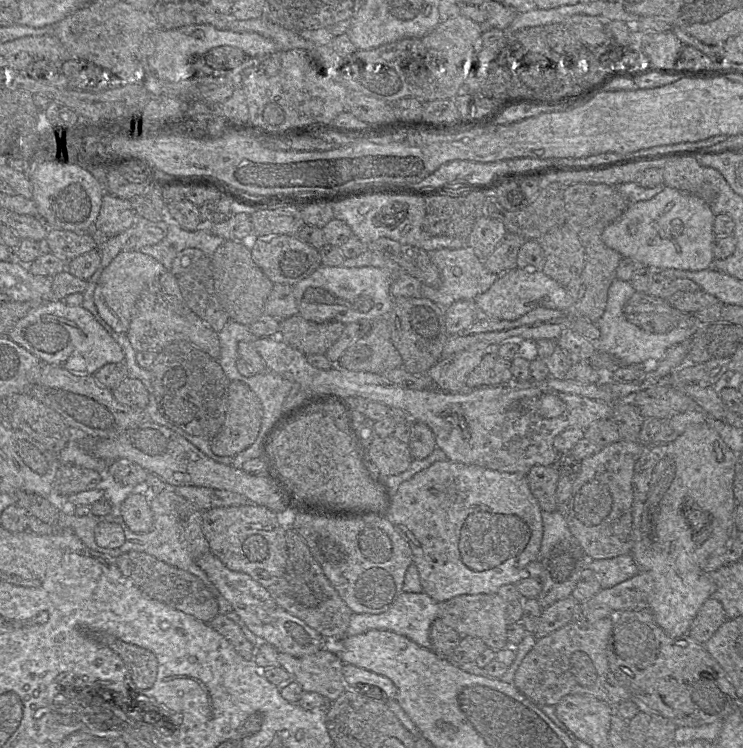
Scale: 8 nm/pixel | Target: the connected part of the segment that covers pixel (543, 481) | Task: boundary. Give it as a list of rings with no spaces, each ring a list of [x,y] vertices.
[[[534,465],[526,474],[529,489],[542,511],[557,510],[556,489],[559,475],[552,466]]]

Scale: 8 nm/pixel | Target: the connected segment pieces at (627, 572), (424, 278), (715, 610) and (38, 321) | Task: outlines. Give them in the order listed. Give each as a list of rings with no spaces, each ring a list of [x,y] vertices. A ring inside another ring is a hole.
[[[630,553],[610,559],[588,559],[586,568],[595,572],[602,589],[612,588],[639,573]]]
[[[381,237],[371,244],[368,249],[380,252],[395,262],[399,269],[417,278],[430,287],[440,285],[440,272],[431,261],[429,253],[421,248],[401,244],[387,237]]]
[[[708,598],[692,621],[688,635],[705,644],[726,621],[727,617],[721,602]]]
[[[62,300],[42,303],[20,319],[8,338],[35,355],[45,364],[54,365],[76,374],[93,375],[106,364],[124,361],[119,344],[81,306],[69,306]]]

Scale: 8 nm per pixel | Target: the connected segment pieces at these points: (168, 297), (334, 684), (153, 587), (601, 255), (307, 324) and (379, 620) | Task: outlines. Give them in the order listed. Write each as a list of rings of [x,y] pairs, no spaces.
[[[165,271],[140,295],[134,308],[127,337],[136,352],[158,353],[176,341],[186,341],[213,359],[220,357],[218,333],[186,304],[175,276]]]
[[[325,649],[303,657],[278,654],[280,666],[302,687],[304,692],[316,692],[335,701],[347,687],[344,683],[340,658]]]
[[[144,552],[124,553],[115,558],[115,563],[122,575],[130,578],[146,597],[189,614],[204,623],[209,623],[219,615],[216,598],[199,578],[189,572],[168,565]]]
[[[576,183],[564,191],[566,224],[578,235],[585,249],[585,264],[580,275],[566,285],[574,303],[575,312],[588,321],[597,324],[605,311],[608,289],[616,278],[616,268],[622,255],[609,248],[602,241],[603,230],[619,218],[629,203],[617,187],[601,183]]]
[[[296,314],[280,322],[278,337],[304,355],[325,355],[344,327],[345,324],[338,321],[315,323]]]
[[[402,592],[391,607],[379,614],[354,613],[347,629],[348,636],[370,630],[389,630],[406,636],[423,648],[430,648],[430,627],[438,617],[438,603],[424,592]]]

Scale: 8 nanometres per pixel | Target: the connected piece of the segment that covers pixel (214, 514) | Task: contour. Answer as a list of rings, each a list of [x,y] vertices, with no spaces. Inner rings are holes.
[[[249,504],[243,506],[230,506],[230,507],[219,507],[212,508],[206,511],[203,511],[202,514],[202,531],[209,544],[210,552],[212,552],[220,561],[230,570],[235,572],[241,572],[249,575],[253,580],[258,582],[264,588],[268,588],[271,585],[274,585],[278,580],[284,575],[287,564],[287,546],[286,546],[286,528],[280,523],[279,515],[277,515],[272,510],[260,506],[257,504]]]

